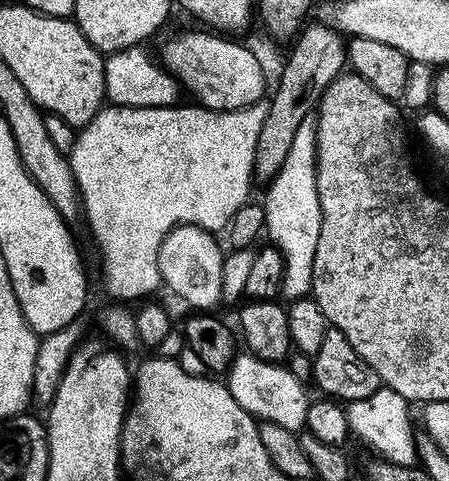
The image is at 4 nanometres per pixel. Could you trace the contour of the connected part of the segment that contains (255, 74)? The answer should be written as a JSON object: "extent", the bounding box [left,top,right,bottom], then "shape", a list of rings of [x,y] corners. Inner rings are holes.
{"extent":[159,30,266,112],"shape":[[[209,30],[201,31],[205,32],[181,32],[162,46],[159,60],[164,71],[171,73],[178,85],[184,91],[186,88],[203,108],[230,112],[262,103],[266,92],[265,72],[261,69],[260,58],[251,49],[236,44],[233,41],[236,39]]]}

